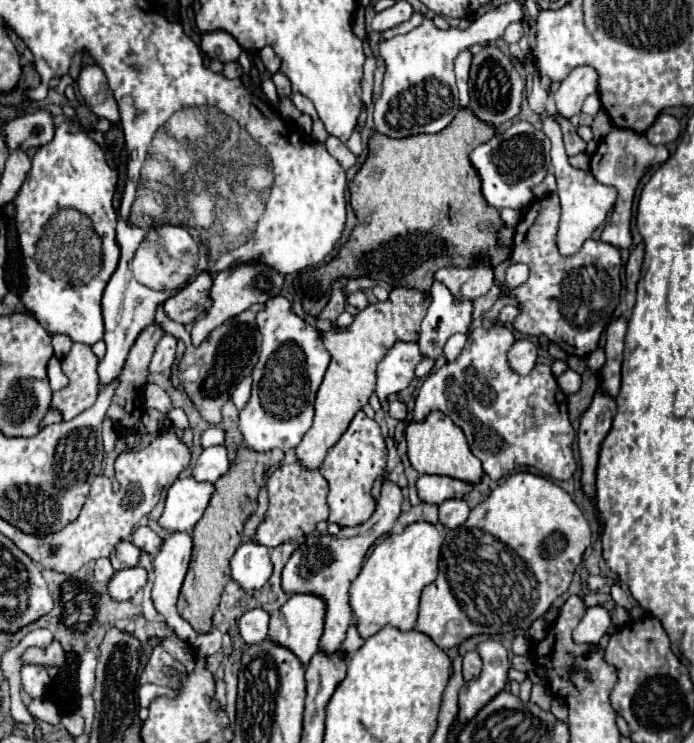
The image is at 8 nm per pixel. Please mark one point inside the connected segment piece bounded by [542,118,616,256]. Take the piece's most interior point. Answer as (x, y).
(585, 202)

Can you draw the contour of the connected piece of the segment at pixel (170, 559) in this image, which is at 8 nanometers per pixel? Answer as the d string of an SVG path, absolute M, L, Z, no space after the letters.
M174 532L170 534L164 544L162 544L162 550L154 556L154 580L152 580L152 602L154 602L154 608L164 616L164 622L166 626L176 634L176 638L180 638L182 642L194 642L198 632L176 612L176 600L178 600L178 592L180 592L180 586L184 582L184 576L186 576L186 570L188 570L188 562L190 562L190 554L192 554L192 536L186 534L186 532Z

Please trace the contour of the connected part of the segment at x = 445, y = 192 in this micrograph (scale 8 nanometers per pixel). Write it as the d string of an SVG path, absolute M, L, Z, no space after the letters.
M468 108L460 110L452 124L448 124L448 128L438 134L420 134L394 140L380 132L374 132L368 140L368 158L350 182L350 206L356 214L356 226L348 242L342 244L342 250L334 260L318 268L306 268L294 278L294 290L300 294L304 312L310 316L320 316L330 300L332 284L342 278L350 280L368 276L378 284L386 284L390 288L404 286L428 292L434 282L434 272L444 266L470 266L472 258L478 254L492 258L494 264L506 260L510 256L510 250L496 248L496 232L502 228L500 214L482 198L478 174L468 160L468 154L492 136L494 128L478 120Z

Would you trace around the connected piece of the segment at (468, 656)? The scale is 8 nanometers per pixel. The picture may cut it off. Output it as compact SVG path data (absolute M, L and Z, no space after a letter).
M466 652L464 654L464 664L462 664L462 674L464 674L464 680L470 682L474 680L482 670L482 660L478 656L478 652Z

